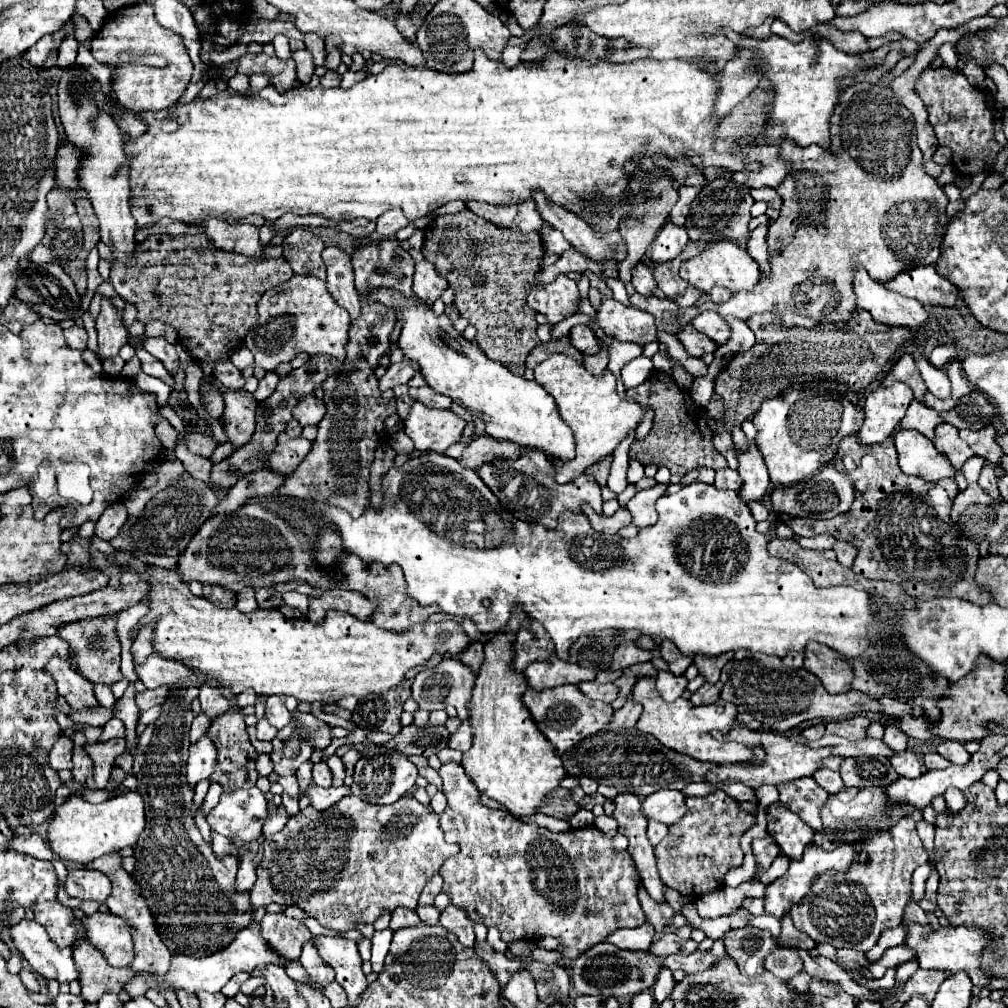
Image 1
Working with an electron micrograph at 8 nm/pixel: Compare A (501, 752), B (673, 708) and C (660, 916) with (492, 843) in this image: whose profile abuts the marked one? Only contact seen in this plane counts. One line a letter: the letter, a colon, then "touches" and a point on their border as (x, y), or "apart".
A: touches (469, 777)
B: apart
C: touches (640, 903)

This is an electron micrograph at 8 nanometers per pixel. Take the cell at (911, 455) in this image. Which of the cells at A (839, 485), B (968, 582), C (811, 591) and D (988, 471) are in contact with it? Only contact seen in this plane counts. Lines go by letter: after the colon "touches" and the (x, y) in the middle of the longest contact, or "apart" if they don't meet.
A: apart
B: touches (911, 474)
C: apart
D: apart

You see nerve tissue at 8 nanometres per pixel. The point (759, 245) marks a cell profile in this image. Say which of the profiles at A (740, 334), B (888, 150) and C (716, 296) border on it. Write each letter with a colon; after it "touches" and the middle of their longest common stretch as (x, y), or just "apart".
A: apart
B: touches (768, 252)
C: apart

